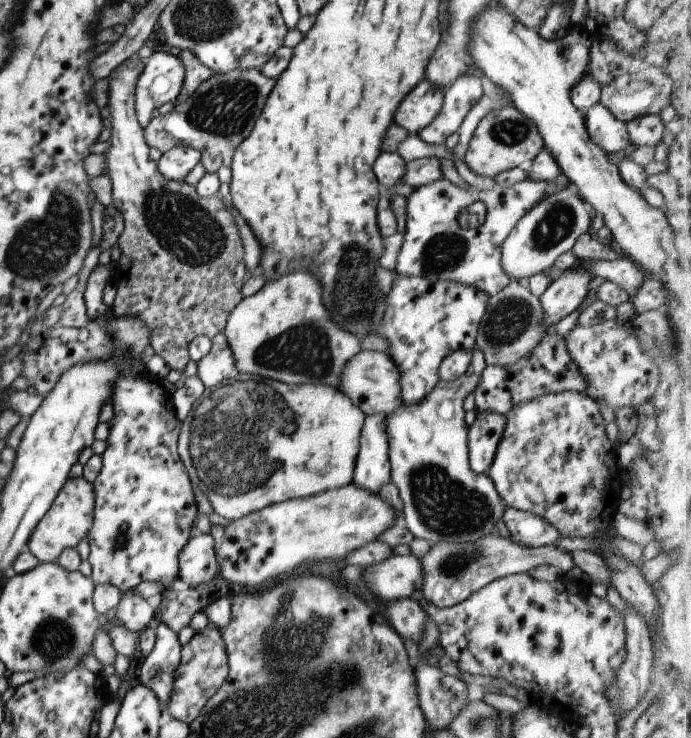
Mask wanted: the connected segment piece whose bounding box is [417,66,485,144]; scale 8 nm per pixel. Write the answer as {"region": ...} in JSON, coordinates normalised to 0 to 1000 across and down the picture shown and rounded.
{"region":[[[686,89],[686,100],[663,104],[645,122],[637,154],[622,171],[603,183],[619,195],[643,195],[647,187],[666,173],[676,152],[695,136],[698,103],[702,100]]]}

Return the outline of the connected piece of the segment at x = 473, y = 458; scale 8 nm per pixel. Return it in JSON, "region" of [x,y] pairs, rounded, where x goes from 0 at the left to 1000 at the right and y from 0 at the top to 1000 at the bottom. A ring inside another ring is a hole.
{"region":[[[706,556],[689,557],[689,568],[680,577],[679,630],[689,641],[706,642],[718,608],[732,580],[732,564]]]}

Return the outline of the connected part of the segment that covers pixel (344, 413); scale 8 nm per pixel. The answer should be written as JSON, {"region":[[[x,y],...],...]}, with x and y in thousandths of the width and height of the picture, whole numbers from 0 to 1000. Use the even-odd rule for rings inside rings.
{"region":[[[346,505],[318,518],[315,523],[295,527],[268,569],[262,572],[256,608],[276,653],[298,669],[310,695],[330,705],[347,705],[392,683],[454,672],[511,653],[528,564],[518,549],[482,523],[417,520],[373,508]]]}

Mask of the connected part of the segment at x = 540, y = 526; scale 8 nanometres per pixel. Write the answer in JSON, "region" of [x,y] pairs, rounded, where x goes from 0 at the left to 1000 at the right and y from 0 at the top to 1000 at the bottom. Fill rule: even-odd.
{"region":[[[731,687],[726,705],[738,721],[740,730],[753,740],[803,738],[813,729],[806,715],[768,694]]]}

